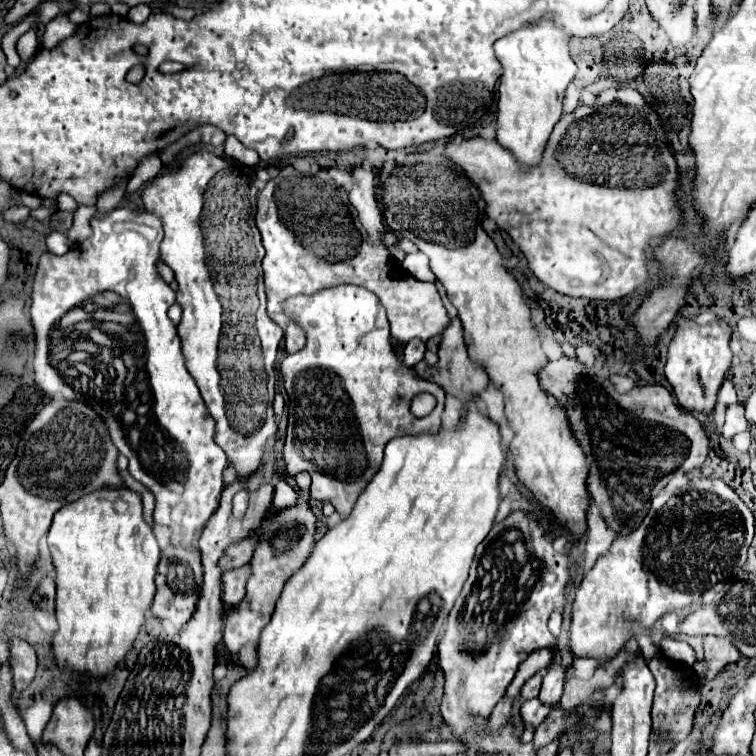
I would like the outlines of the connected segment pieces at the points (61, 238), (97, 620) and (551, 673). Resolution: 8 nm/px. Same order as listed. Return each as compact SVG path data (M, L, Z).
M52 231L48 235L46 243L48 243L48 251L54 253L54 255L64 255L72 247L72 241L64 233L58 233L58 231Z
M126 487L100 489L84 495L74 503L64 505L52 521L48 533L48 547L56 569L56 619L58 631L52 639L52 653L56 665L64 671L88 673L92 677L112 673L118 661L132 649L142 625L144 613L150 609L154 597L154 575L160 561L160 549L152 527L142 517L142 499L136 491Z
M550 665L548 673L542 681L542 689L538 699L544 701L544 705L556 707L562 697L562 687L564 687L564 667L562 665Z

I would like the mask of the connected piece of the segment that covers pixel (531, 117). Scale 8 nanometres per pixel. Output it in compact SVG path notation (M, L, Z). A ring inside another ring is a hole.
M544 17L538 25L524 27L496 41L494 49L496 49L498 61L504 67L504 73L498 83L498 117L496 117L496 137L494 139L500 145L504 145L516 157L516 161L520 161L520 167L530 169L542 161L542 153L548 143L548 137L562 115L564 91L576 75L576 65L568 49L568 37L560 27L552 25L552 21Z

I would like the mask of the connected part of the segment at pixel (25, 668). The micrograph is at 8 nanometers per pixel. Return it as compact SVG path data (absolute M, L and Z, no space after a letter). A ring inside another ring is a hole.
M12 639L10 641L10 665L12 665L12 675L14 675L14 689L22 691L26 689L34 675L36 675L36 653L34 647L22 639Z

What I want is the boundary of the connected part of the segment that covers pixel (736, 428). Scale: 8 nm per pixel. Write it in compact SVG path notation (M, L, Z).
M742 403L728 405L728 407L726 407L726 423L724 423L722 435L724 435L726 439L732 439L736 433L746 431L746 429L748 429L748 421L746 421L746 417L744 417L744 407L742 407Z

